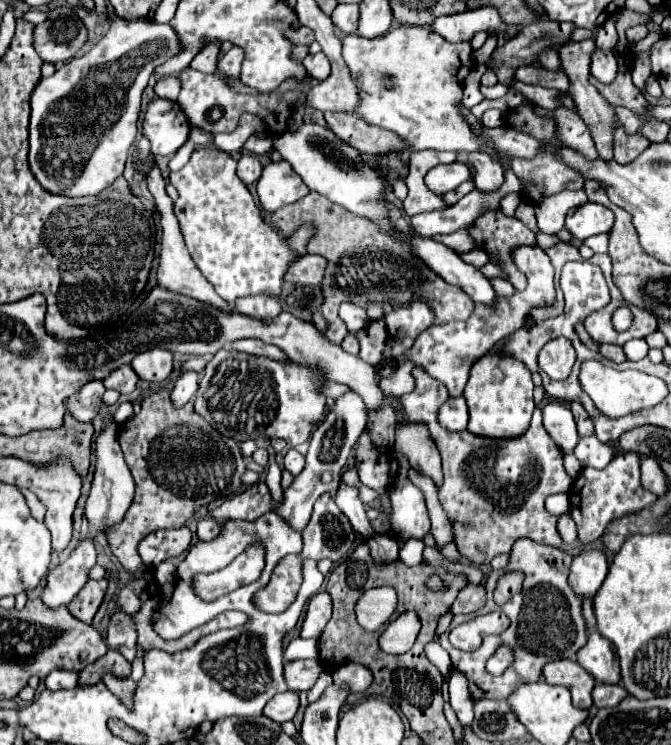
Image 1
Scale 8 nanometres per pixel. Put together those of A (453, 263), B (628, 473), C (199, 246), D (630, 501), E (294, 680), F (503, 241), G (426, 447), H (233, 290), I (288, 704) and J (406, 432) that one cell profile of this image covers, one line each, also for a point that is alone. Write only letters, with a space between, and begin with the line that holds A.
A
B D
C H
E
F
G J
I

